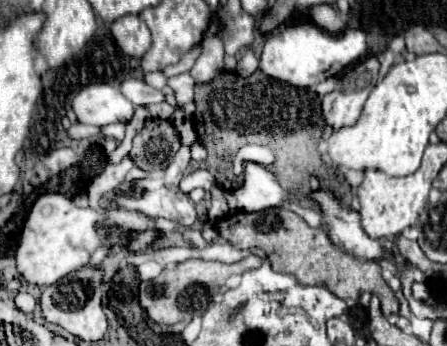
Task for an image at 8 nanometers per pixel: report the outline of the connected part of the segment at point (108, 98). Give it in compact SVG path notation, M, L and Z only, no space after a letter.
M105 82L85 86L73 98L73 110L81 124L107 126L113 122L127 122L133 116L133 104Z

